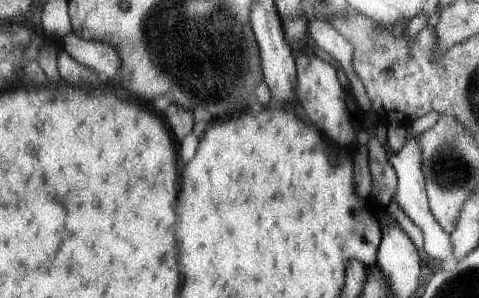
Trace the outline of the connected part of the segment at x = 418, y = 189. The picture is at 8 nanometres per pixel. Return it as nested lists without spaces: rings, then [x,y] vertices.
[[[410,139],[408,143],[404,143],[404,147],[394,155],[390,155],[390,161],[394,165],[396,171],[396,203],[400,205],[400,209],[406,213],[406,217],[420,229],[424,243],[422,249],[430,259],[436,259],[440,263],[446,265],[446,261],[452,259],[452,241],[450,235],[436,223],[436,219],[430,213],[430,205],[428,205],[428,197],[424,191],[424,175],[422,175],[422,157],[420,157],[420,147],[416,143],[416,139]]]

